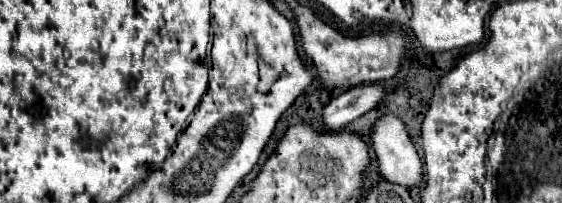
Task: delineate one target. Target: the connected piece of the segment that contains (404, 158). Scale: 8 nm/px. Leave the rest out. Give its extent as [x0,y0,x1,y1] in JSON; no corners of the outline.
[370,114,424,186]

